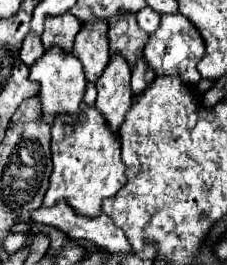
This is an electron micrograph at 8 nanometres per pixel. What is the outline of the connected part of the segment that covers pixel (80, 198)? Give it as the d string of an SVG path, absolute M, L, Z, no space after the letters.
M83 104L79 120L81 124L77 126L77 132L73 132L73 136L65 136L61 124L53 124L51 128L53 172L43 206L51 208L65 200L79 216L97 218L101 214L101 202L109 196L115 196L125 186L125 166L121 162L119 140L113 140L113 136L109 136L109 128L105 128L105 120L97 116L97 110Z

